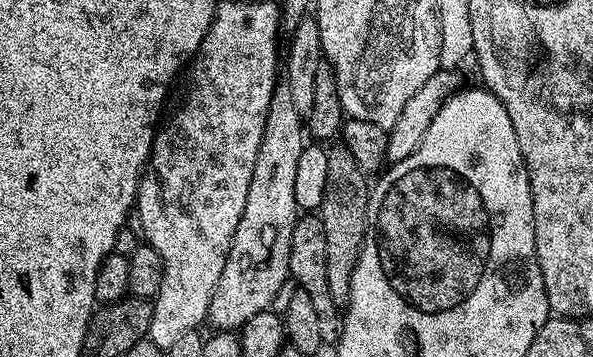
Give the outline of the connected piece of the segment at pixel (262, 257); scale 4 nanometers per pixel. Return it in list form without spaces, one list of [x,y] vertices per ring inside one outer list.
[[[278,83],[275,87],[275,91],[271,95],[271,107],[267,109],[267,123],[263,127],[263,139],[259,143],[259,155],[255,155],[255,171],[251,171],[251,187],[247,187],[247,207],[243,207],[243,215],[239,219],[239,227],[235,227],[235,235],[231,239],[231,247],[227,251],[227,263],[223,263],[223,275],[219,275],[219,283],[215,283],[215,291],[211,295],[211,303],[209,304],[209,316],[207,318],[208,324],[213,324],[212,327],[214,330],[217,331],[237,331],[240,330],[242,325],[247,323],[247,319],[253,318],[255,315],[259,315],[267,308],[270,308],[272,300],[275,299],[275,293],[279,291],[279,287],[283,286],[283,283],[287,280],[290,280],[289,275],[289,256],[291,255],[291,235],[295,231],[295,223],[297,222],[299,216],[299,210],[297,204],[295,203],[295,171],[299,168],[299,155],[303,152],[307,144],[307,137],[306,134],[303,132],[303,114],[299,111],[299,107],[295,107],[295,102],[291,100],[291,91],[284,83]]]

